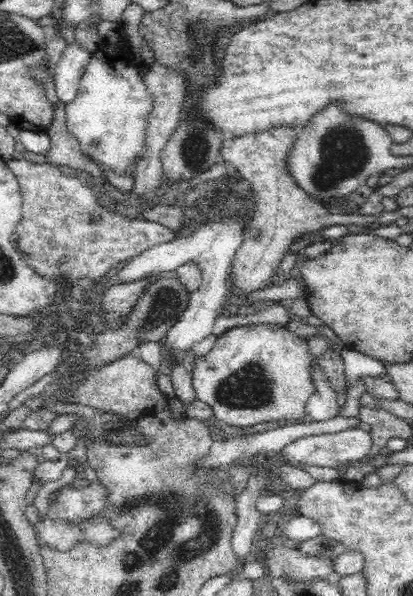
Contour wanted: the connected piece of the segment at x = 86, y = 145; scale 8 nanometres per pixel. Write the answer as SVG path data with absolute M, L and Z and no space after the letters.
M124 35L112 45L99 41L80 79L74 100L65 108L67 129L79 141L83 154L105 163L120 176L144 145L152 110L152 95L142 78L144 73L137 69L145 68L143 63L136 60L130 42Z

